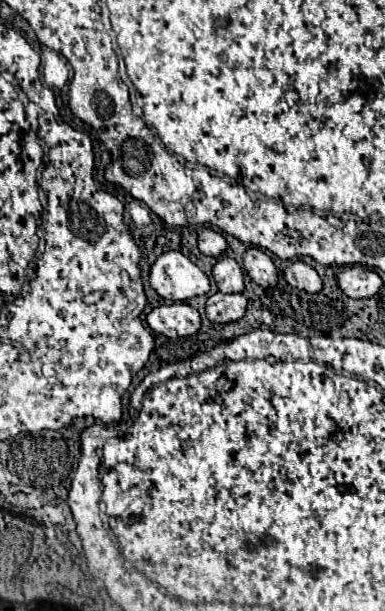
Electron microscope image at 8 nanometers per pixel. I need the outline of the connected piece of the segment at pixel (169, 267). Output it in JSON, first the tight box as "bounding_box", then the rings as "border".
{"bounding_box":[149,250,209,302],"border":[[[169,250],[157,256],[149,272],[151,288],[165,300],[183,302],[209,292],[209,278],[181,252]]]}

